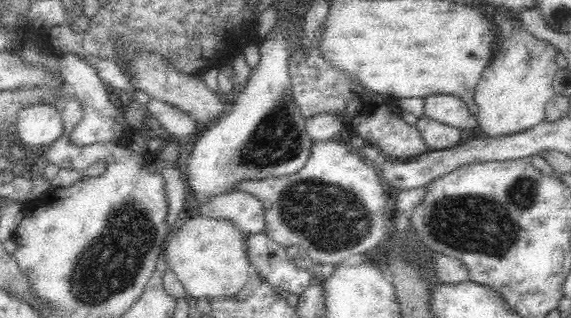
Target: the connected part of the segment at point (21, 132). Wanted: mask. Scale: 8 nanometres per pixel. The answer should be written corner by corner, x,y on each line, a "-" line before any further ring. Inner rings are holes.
36,103
26,105
16,114
16,139
22,146
39,150
62,135
63,124
58,110
53,105

